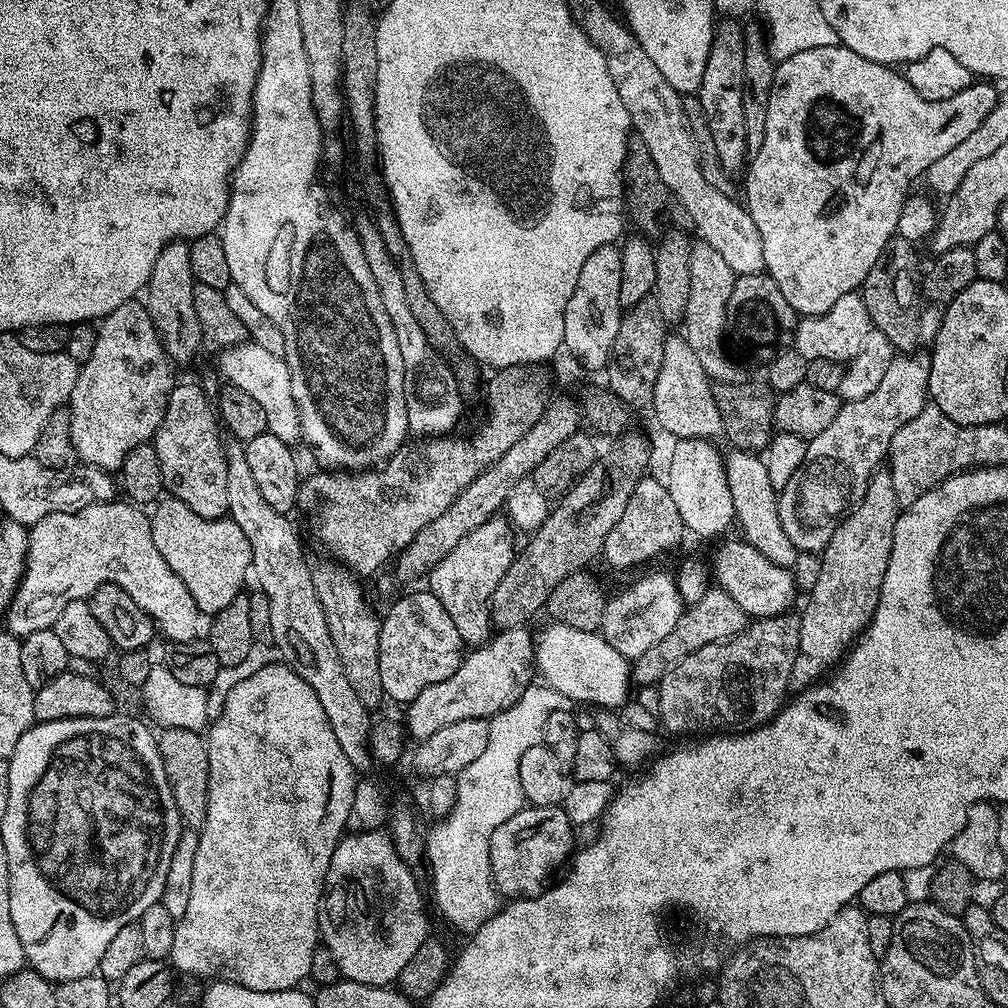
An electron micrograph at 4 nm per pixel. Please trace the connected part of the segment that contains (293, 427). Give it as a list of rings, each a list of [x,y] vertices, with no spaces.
[[[251,342],[225,348],[219,356],[219,375],[224,375],[223,379],[227,383],[238,386],[238,390],[246,390],[250,398],[257,400],[258,406],[262,406],[262,411],[266,414],[268,431],[282,438],[282,442],[295,445],[301,439],[300,415],[298,402],[294,402],[294,386],[290,386],[290,370],[283,356],[270,354],[270,350],[262,350],[262,346]]]

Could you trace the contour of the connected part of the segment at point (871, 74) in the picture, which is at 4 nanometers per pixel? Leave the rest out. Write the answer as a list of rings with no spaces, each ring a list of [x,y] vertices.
[[[841,43],[818,46],[818,50],[802,50],[798,54],[790,54],[790,58],[776,64],[774,82],[770,86],[770,106],[766,106],[766,138],[762,138],[762,150],[750,157],[746,168],[748,177],[745,178],[744,184],[742,180],[742,196],[744,192],[743,199],[746,201],[748,213],[750,218],[754,218],[754,226],[758,226],[758,235],[762,238],[764,272],[774,278],[774,282],[778,282],[778,290],[782,290],[786,302],[790,302],[797,317],[826,314],[826,310],[830,310],[830,306],[834,306],[834,302],[838,302],[842,294],[850,294],[861,287],[870,268],[882,254],[883,248],[897,235],[904,204],[910,199],[911,192],[908,191],[911,190],[912,183],[919,176],[921,179],[928,168],[934,166],[938,158],[942,158],[942,154],[954,150],[958,142],[966,142],[966,138],[970,138],[970,134],[974,134],[974,130],[978,130],[978,126],[986,122],[986,114],[994,110],[997,95],[998,88],[995,83],[976,82],[945,101],[927,101],[911,88],[906,76],[895,67],[879,64],[870,58],[862,58],[862,54],[854,54],[854,50],[845,48]]]

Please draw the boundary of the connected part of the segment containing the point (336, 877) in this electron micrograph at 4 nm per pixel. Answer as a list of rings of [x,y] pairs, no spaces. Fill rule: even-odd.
[[[387,831],[354,832],[345,835],[338,842],[338,846],[330,858],[330,866],[326,870],[326,878],[324,879],[324,895],[320,898],[320,930],[318,936],[322,944],[327,947],[334,956],[334,962],[337,963],[338,970],[343,979],[362,982],[370,986],[395,985],[397,981],[399,981],[402,969],[406,966],[406,962],[410,962],[410,958],[414,958],[418,946],[422,946],[422,942],[429,939],[428,912],[424,909],[424,896],[420,893],[420,888],[416,885],[416,876],[412,872],[415,871],[413,871],[410,865],[406,862],[402,862],[402,858],[398,858],[398,850],[394,846],[394,842]]]

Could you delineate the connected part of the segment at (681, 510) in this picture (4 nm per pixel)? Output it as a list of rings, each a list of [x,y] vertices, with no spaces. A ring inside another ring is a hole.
[[[677,439],[673,444],[666,483],[674,506],[678,506],[678,514],[682,514],[685,529],[691,535],[693,532],[696,536],[723,537],[723,532],[733,527],[735,514],[724,469],[725,457],[711,439]]]

